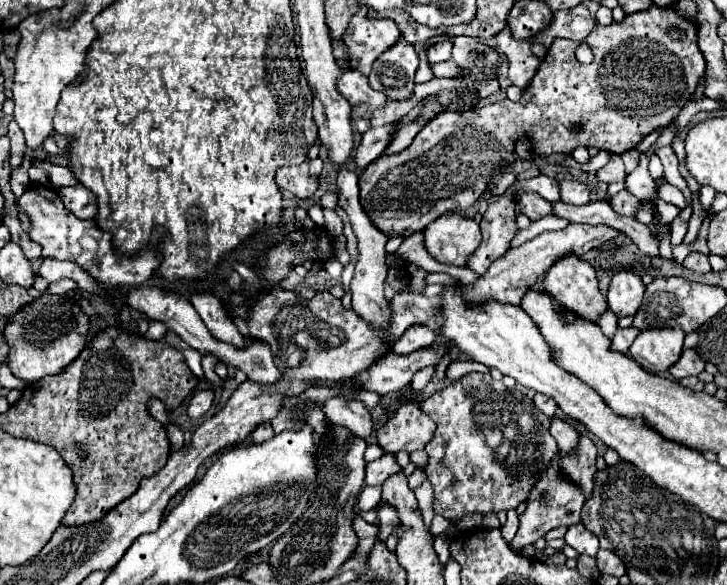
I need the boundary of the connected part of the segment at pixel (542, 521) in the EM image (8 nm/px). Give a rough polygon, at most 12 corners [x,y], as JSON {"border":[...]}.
{"border":[[551,468],[535,476],[513,550],[581,522],[585,494]]}

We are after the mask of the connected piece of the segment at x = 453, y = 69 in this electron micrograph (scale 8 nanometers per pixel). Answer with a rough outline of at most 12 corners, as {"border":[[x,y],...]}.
{"border":[[455,62],[431,64],[431,72],[439,78],[457,76]]}

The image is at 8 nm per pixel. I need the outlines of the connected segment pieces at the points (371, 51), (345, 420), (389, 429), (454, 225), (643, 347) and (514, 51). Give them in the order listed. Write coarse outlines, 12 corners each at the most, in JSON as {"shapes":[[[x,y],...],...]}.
{"shapes":[[[361,6],[341,38],[349,66],[369,76],[401,32]],[[331,398],[327,420],[367,440],[373,418],[363,402]],[[403,404],[377,444],[385,452],[421,450],[435,422]],[[443,214],[425,230],[429,254],[467,266],[479,224]],[[681,328],[639,332],[629,354],[651,374],[683,352]],[[511,26],[493,36],[509,60],[511,84],[525,88],[541,60],[529,40],[515,40]]]}

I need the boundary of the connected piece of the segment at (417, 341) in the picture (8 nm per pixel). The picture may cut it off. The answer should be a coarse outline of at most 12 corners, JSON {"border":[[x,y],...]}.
{"border":[[413,324],[393,344],[395,354],[427,348],[437,334]]}

